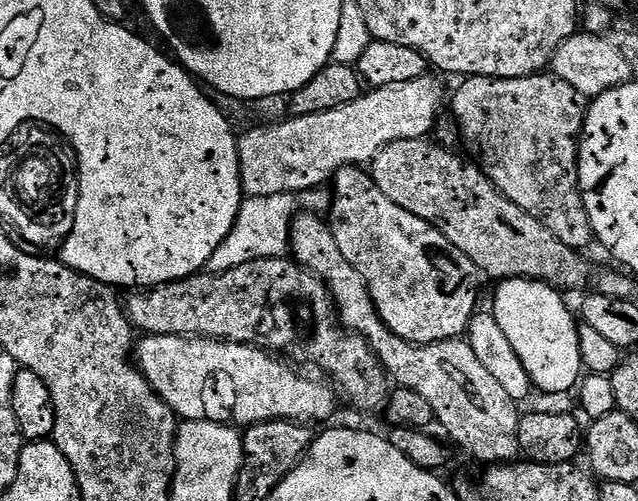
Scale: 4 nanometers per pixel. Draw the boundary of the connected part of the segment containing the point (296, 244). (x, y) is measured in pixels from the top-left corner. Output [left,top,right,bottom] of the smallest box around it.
[290,212,519,464]

